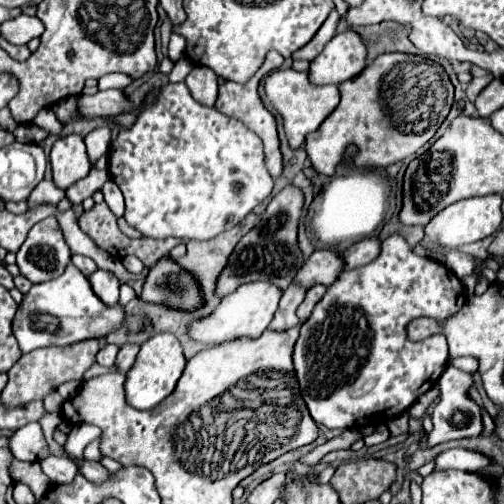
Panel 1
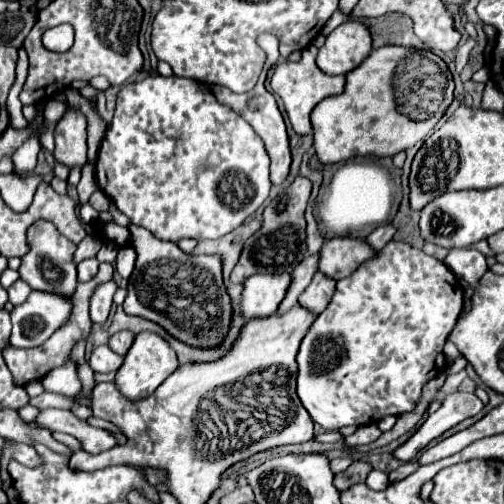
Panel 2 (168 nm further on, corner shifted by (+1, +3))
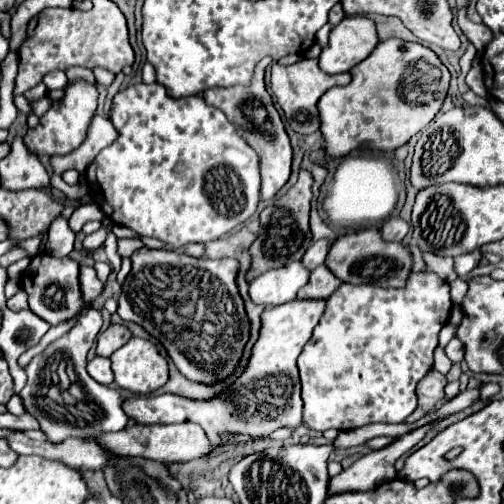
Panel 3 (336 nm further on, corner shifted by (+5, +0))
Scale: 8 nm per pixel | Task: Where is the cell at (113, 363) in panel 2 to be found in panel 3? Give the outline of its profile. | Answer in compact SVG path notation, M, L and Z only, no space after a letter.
M94 357L88 363L88 373L90 373L92 379L96 379L102 385L112 385L114 383L114 375L112 375L112 369L110 369L110 359L106 359L106 357Z

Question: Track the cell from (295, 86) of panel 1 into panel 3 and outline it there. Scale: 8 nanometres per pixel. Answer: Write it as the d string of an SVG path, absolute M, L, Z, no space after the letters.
M300 59L298 63L294 65L278 65L278 63L272 63L272 69L270 69L272 77L270 77L270 87L272 87L272 93L276 95L276 101L278 105L282 107L284 111L284 117L286 121L290 123L290 127L296 131L296 133L302 133L302 135L310 135L310 133L316 133L320 129L320 115L318 115L318 99L332 87L336 85L348 85L352 75L350 73L336 73L336 75L330 75L326 71L322 71L318 67L318 59Z

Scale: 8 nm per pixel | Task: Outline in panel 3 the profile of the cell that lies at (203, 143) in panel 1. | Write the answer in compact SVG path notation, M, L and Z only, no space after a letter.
M138 83L138 85L130 85L126 87L124 91L116 93L114 97L114 105L112 105L112 115L110 115L110 121L114 123L114 127L118 129L118 139L102 149L98 153L98 157L90 163L90 167L86 169L86 183L88 183L88 191L90 191L90 197L92 201L102 209L102 213L114 221L116 225L124 225L124 227L130 227L134 229L138 235L142 237L156 237L164 243L168 243L170 249L180 249L182 245L186 243L208 243L208 241L214 241L226 233L230 233L232 229L236 229L238 225L242 225L258 207L258 201L260 201L260 169L258 169L258 155L252 151L252 147L236 133L236 129L232 127L232 123L226 119L226 115L216 109L216 107L210 107L204 103L202 97L198 95L192 95L192 97L180 97L180 99L174 99L174 97L168 97L164 87L160 87L158 83L152 83L152 85L144 85L144 83Z

